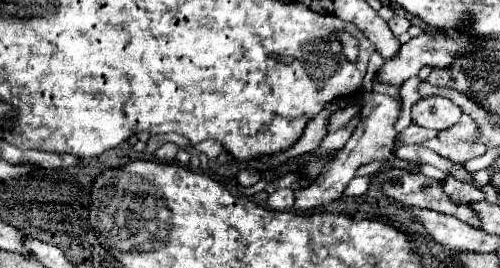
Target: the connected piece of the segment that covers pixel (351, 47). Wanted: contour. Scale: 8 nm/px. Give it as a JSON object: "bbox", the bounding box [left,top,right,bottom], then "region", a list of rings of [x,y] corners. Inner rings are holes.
{"bbox":[339,32,359,60],"region":[[[339,32],[339,38],[341,38],[341,42],[343,42],[343,52],[345,52],[345,56],[347,56],[349,60],[355,60],[355,58],[357,58],[357,52],[359,52],[357,40],[355,40],[351,34],[347,34],[347,32]]]}

